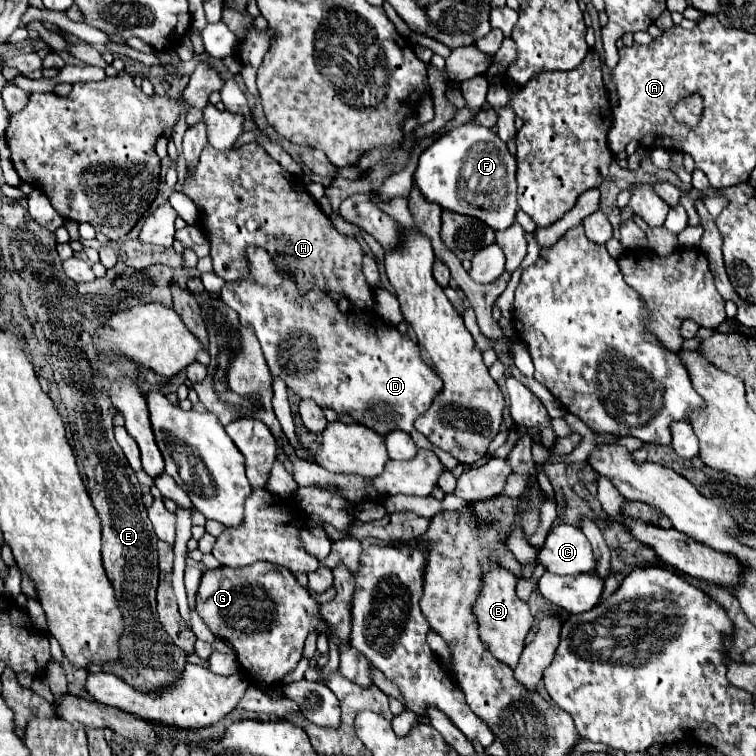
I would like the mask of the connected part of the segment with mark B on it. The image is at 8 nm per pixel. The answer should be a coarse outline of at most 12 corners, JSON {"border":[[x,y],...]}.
{"border":[[491,566],[473,602],[481,642],[517,666],[533,628],[517,578]]}

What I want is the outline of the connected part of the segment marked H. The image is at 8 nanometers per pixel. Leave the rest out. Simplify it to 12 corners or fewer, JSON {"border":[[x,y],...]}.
{"border":[[257,142],[205,146],[181,192],[215,274],[263,246],[299,290],[371,308],[363,250]]}

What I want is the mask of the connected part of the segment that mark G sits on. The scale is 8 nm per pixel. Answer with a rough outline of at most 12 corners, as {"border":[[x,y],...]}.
{"border":[[269,562],[207,570],[197,612],[241,666],[281,682],[319,604]]}

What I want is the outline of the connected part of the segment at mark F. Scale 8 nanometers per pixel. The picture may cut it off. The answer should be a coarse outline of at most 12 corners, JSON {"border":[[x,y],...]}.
{"border":[[467,122],[419,156],[415,186],[499,232],[519,208],[517,162]]}

